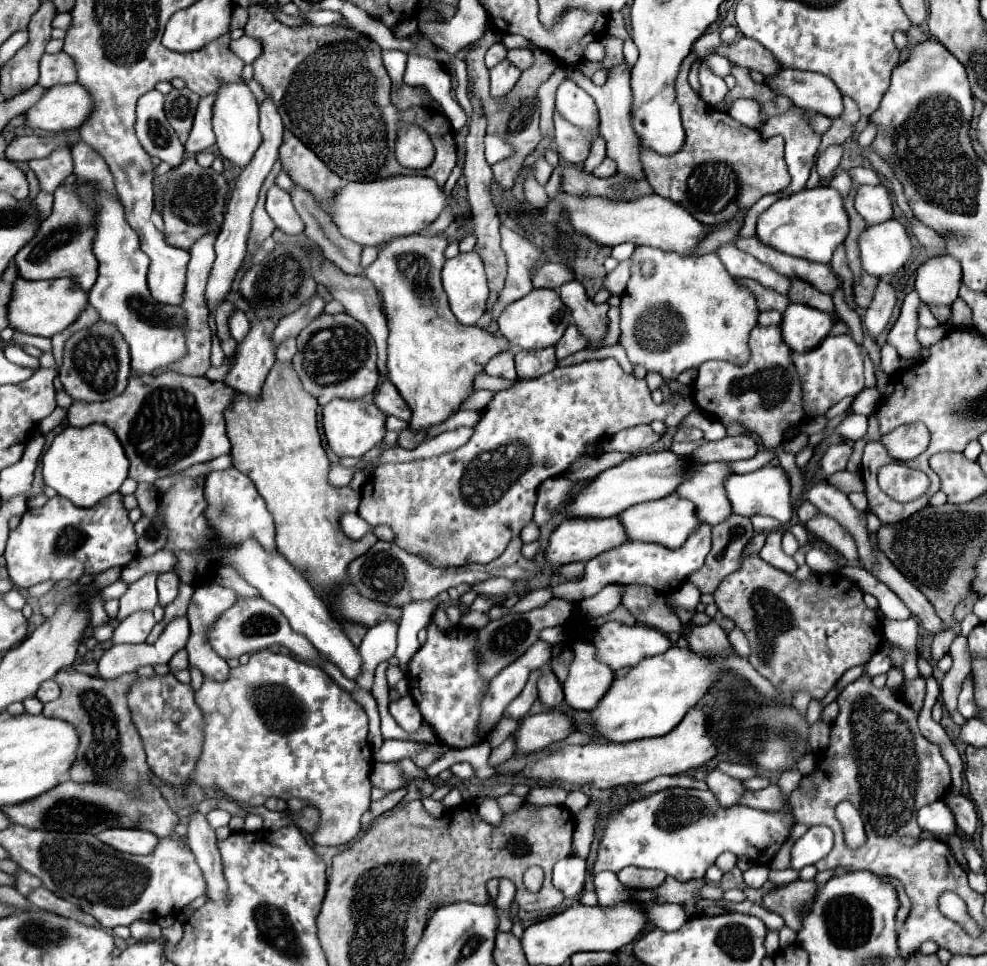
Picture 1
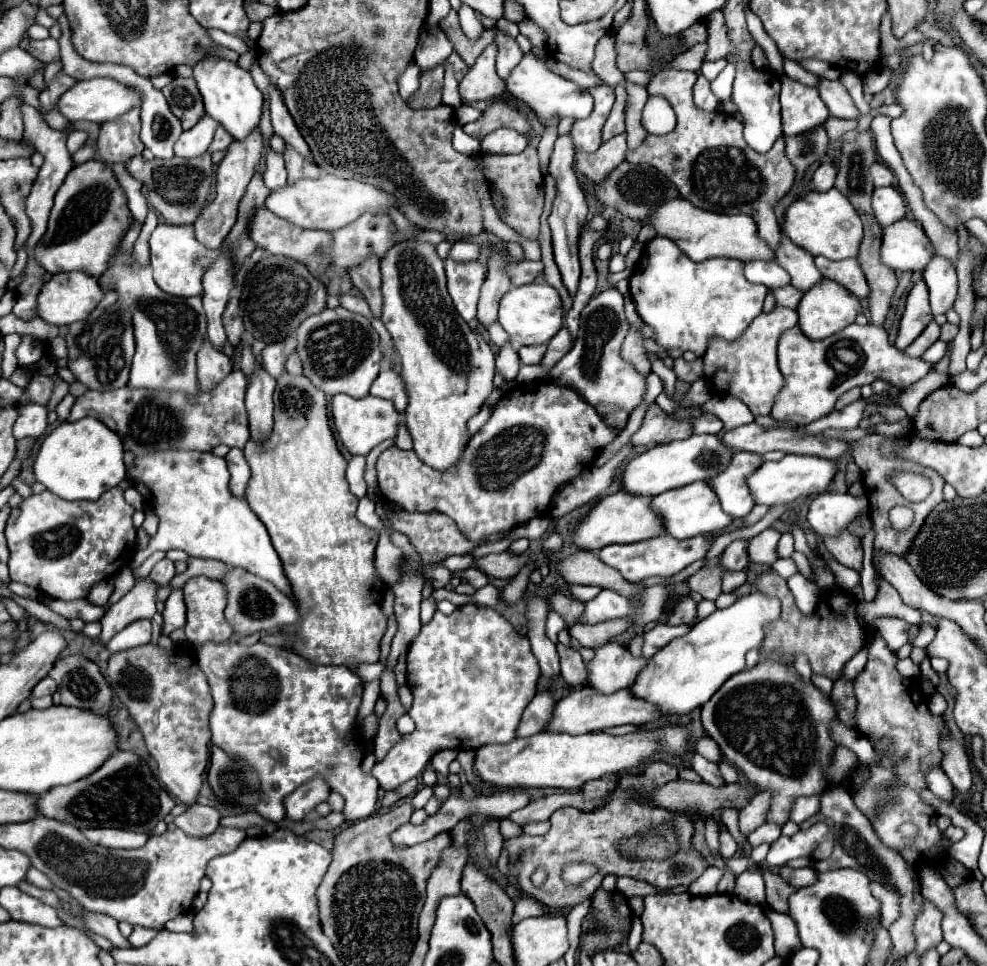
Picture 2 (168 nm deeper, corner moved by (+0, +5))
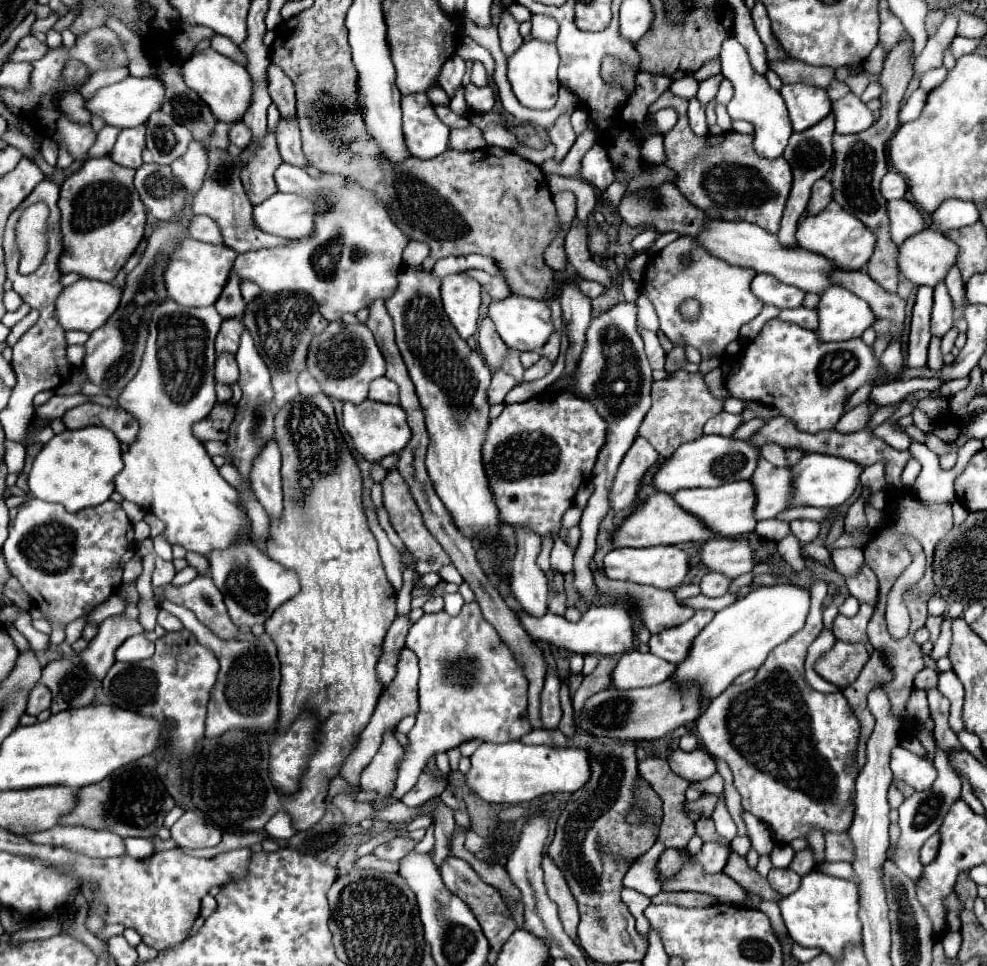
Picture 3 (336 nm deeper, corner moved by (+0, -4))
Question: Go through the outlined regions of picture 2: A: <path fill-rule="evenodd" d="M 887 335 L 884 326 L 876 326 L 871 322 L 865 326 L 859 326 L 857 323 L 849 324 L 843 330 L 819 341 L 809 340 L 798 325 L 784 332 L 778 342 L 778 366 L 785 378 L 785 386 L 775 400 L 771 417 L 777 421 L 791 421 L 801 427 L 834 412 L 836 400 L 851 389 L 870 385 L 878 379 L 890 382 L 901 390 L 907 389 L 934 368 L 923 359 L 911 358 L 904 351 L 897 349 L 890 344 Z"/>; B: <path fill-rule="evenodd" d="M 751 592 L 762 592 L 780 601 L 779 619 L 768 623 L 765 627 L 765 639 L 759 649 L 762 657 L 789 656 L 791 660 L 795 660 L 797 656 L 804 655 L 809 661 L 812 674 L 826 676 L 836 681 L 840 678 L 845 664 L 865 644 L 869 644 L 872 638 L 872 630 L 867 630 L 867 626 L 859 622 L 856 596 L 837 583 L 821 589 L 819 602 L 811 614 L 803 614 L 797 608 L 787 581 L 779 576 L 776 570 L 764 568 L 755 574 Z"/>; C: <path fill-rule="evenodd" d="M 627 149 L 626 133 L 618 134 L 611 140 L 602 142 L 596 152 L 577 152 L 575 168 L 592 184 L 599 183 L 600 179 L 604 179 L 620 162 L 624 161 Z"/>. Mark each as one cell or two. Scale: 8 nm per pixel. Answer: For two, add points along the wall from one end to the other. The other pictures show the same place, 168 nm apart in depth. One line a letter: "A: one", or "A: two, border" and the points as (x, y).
A: one
B: one
C: one

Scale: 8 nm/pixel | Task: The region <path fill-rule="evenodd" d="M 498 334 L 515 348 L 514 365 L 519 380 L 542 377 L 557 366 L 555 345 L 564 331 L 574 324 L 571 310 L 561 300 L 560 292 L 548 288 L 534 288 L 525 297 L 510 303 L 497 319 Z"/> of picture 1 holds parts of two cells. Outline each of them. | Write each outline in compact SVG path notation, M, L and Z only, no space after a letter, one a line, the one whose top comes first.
M534 288L525 297L510 303L497 319L498 334L514 345L515 350L536 351L555 346L564 331L574 324L571 310L561 300L560 292L548 288Z
M545 347L543 350L515 350L514 365L519 380L542 377L557 366L555 347Z

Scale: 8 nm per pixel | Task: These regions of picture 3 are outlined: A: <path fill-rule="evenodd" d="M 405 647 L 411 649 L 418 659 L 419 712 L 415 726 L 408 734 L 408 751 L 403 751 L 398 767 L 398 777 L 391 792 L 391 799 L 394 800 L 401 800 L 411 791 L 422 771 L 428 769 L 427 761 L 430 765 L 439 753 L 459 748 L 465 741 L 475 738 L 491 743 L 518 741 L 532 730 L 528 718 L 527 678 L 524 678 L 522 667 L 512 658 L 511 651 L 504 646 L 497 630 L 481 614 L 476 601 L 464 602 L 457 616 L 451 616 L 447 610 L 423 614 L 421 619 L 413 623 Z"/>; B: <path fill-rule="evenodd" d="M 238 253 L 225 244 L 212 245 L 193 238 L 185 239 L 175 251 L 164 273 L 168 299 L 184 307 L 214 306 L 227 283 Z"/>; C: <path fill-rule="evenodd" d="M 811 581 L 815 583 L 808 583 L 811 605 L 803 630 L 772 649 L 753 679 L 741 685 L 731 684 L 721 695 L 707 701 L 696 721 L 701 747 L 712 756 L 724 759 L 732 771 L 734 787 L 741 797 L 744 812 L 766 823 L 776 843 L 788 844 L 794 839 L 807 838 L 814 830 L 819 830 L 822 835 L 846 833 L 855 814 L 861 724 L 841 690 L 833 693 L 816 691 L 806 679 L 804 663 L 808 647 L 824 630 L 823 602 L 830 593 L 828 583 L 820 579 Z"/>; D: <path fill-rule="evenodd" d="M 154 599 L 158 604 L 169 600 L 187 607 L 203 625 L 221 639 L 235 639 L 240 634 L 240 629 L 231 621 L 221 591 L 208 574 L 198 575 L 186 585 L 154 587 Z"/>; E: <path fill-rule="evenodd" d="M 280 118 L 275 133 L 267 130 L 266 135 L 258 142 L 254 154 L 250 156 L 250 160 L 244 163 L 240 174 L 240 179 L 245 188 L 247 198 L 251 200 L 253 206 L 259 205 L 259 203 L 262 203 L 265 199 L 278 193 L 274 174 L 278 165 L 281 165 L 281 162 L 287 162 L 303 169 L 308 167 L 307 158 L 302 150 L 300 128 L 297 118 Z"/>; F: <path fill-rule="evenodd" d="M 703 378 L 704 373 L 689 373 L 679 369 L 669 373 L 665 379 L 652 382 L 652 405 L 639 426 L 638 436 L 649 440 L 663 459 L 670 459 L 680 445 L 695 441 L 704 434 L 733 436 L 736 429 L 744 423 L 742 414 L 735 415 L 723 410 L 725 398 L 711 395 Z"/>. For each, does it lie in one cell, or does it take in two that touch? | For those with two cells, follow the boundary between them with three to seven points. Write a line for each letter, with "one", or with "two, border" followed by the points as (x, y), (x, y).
A: one
B: one
C: one
D: one
E: two, border (275, 133), (276, 146), (283, 161)
F: two, border (723, 411), (721, 410), (715, 414), (703, 426), (704, 433)

